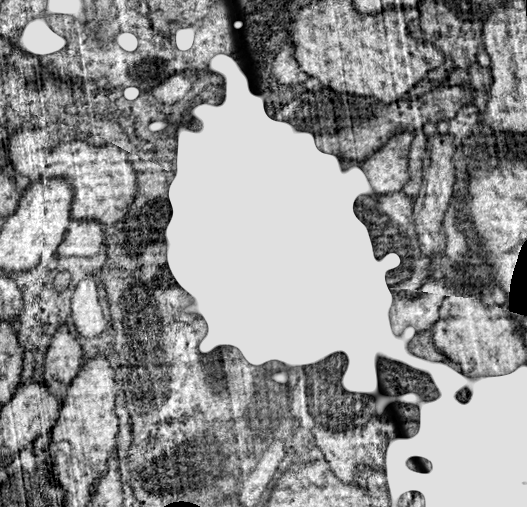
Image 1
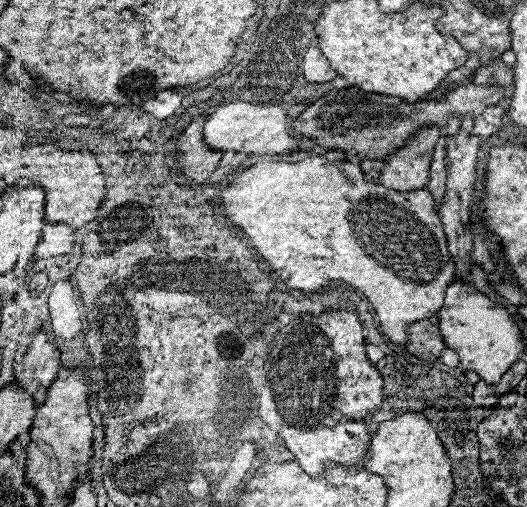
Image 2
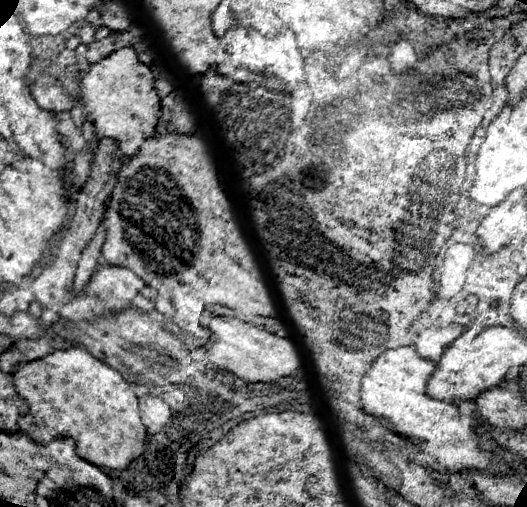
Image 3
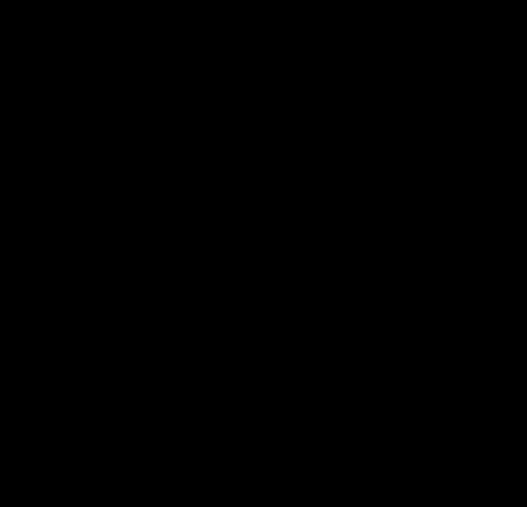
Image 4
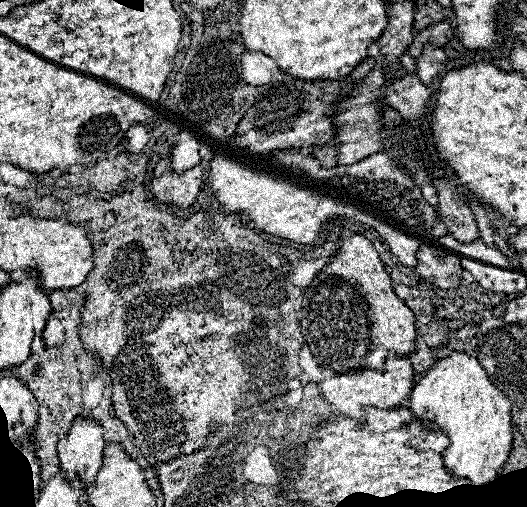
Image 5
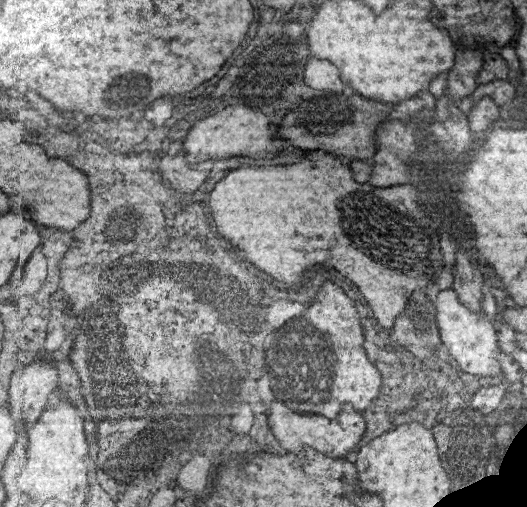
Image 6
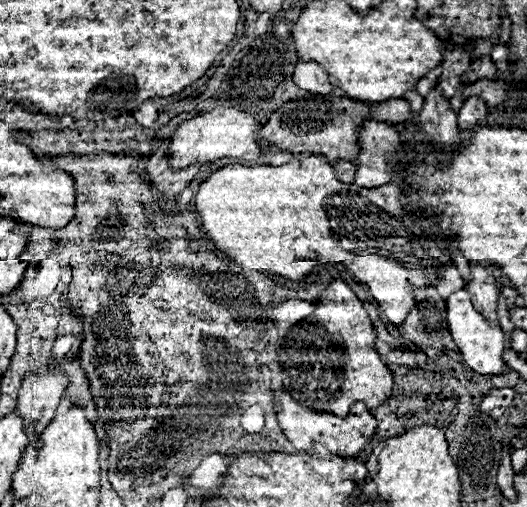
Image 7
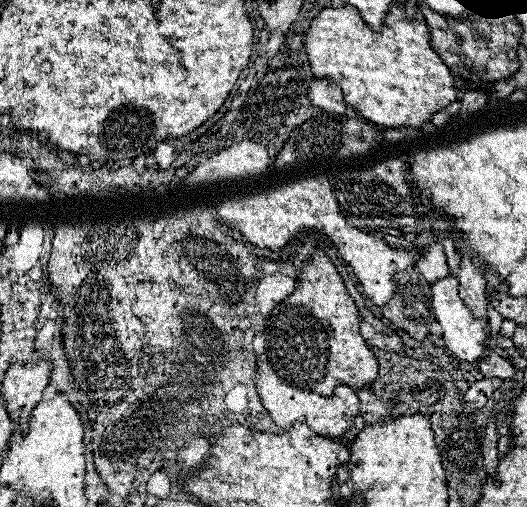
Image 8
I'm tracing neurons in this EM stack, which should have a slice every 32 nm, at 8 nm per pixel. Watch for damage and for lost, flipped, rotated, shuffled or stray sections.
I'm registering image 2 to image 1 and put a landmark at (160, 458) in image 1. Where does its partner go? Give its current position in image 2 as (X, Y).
(133, 460)

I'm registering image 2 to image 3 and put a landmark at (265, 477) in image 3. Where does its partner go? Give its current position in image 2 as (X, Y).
(186, 18)

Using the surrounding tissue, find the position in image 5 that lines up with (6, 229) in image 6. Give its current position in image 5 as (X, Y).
(15, 304)

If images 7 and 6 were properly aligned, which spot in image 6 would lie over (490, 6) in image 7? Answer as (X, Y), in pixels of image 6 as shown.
(502, 6)

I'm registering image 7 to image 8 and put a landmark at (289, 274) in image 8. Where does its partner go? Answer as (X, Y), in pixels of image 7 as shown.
(304, 297)

